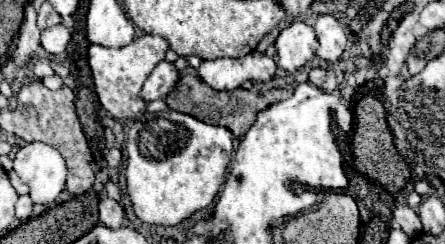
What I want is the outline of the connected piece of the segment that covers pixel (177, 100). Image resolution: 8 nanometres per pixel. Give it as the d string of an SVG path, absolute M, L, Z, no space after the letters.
M182 76L176 84L176 88L168 94L166 104L172 110L190 114L206 124L216 124L216 126L224 126L228 128L238 140L244 138L246 130L256 122L256 116L260 110L268 108L270 104L274 104L281 100L291 97L293 92L286 89L271 89L265 92L257 92L256 90L244 90L244 88L236 88L232 92L218 92L214 88L208 88L208 84L204 84L200 80L200 76Z

